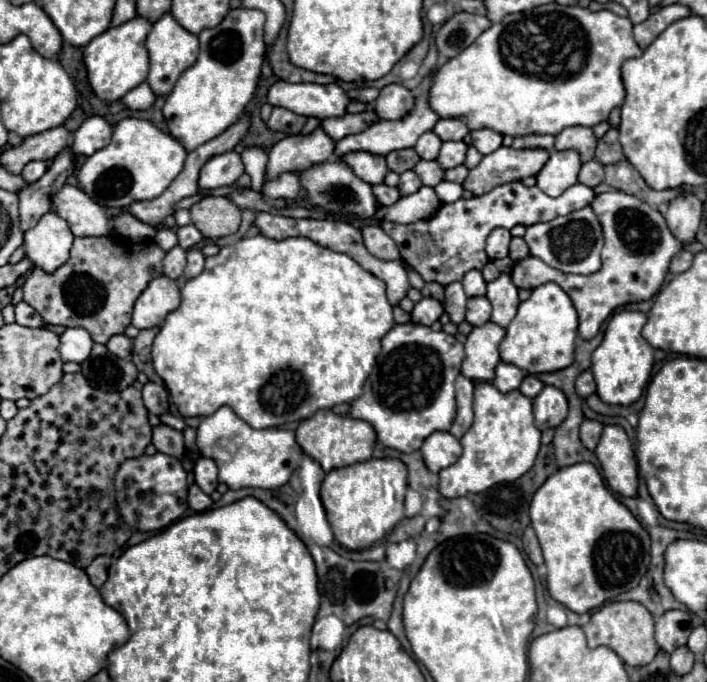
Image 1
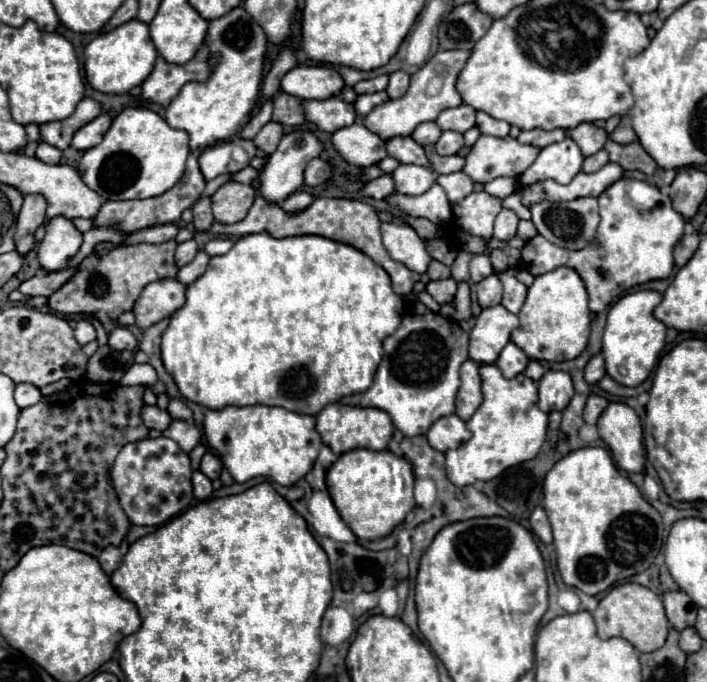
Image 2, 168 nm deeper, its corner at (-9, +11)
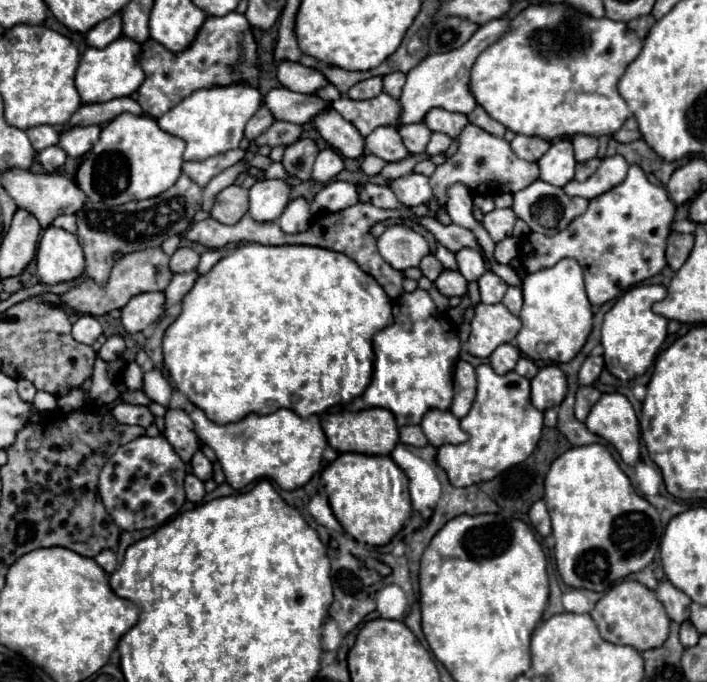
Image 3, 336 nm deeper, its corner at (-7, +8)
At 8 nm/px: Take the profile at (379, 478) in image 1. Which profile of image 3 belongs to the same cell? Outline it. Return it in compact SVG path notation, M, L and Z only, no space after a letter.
M340 453L336 461L328 463L322 471L322 481L324 489L328 493L330 507L340 521L342 529L354 537L356 541L364 541L366 545L376 545L382 547L386 545L404 525L408 515L412 513L410 505L410 493L408 493L408 477L400 467L392 461L392 457L386 455L360 455L360 453Z

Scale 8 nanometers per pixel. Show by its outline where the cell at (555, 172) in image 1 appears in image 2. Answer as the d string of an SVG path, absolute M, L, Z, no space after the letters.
M570 136L562 142L550 144L540 150L534 164L520 176L520 186L532 186L542 180L554 180L558 184L568 184L582 166L582 152Z

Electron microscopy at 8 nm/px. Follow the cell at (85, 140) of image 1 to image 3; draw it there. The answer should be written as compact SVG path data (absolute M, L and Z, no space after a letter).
M88 125L88 127L72 127L66 133L60 133L60 147L70 155L70 157L82 157L88 153L96 139L100 137L100 127L98 125Z

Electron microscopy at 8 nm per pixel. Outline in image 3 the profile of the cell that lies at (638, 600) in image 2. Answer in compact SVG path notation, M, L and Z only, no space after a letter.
M620 581L616 583L592 609L592 619L596 619L596 627L600 631L600 637L608 643L616 645L630 645L638 651L648 651L660 647L668 639L670 619L662 607L662 603L656 599L656 593L648 587L644 587L638 581Z

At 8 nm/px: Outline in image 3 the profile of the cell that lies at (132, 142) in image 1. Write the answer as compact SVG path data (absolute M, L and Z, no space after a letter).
M122 113L104 125L98 143L82 157L76 183L90 201L102 201L106 205L124 205L128 201L156 197L180 177L184 145L180 137L162 131L154 117Z

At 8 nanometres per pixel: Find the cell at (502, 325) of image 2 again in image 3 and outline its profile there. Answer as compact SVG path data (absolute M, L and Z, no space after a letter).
M478 303L474 311L476 313L470 323L472 331L468 339L470 355L486 359L488 355L492 355L496 347L500 347L500 343L514 343L522 323L502 303L496 305Z

